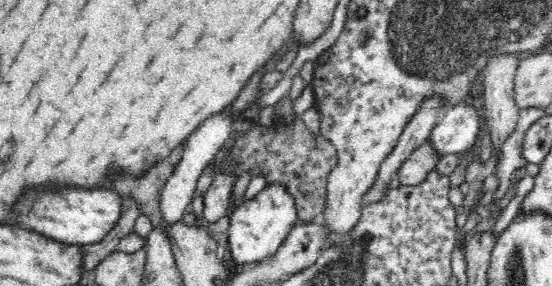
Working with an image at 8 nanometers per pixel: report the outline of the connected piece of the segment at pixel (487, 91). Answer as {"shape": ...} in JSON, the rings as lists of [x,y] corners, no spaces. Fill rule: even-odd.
{"shape":[[[500,54],[499,56],[489,57],[488,63],[482,69],[484,81],[480,98],[482,99],[485,107],[485,125],[488,126],[488,132],[491,135],[492,148],[497,148],[502,155],[501,147],[508,136],[514,131],[516,122],[520,115],[520,108],[514,101],[513,91],[515,84],[515,73],[520,61],[524,55],[515,54]]]}

